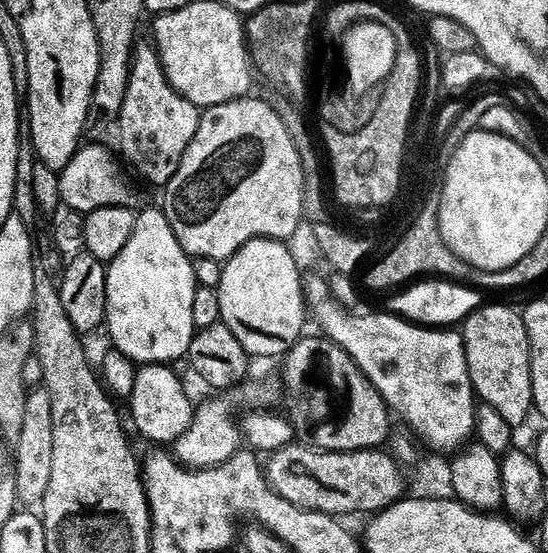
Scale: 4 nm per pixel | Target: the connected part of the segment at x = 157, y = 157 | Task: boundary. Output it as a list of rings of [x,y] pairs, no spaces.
[[[140,43],[133,53],[131,77],[121,106],[117,133],[122,159],[135,167],[135,172],[151,184],[170,185],[197,134],[201,109],[189,102],[167,80],[159,53],[150,43]]]

